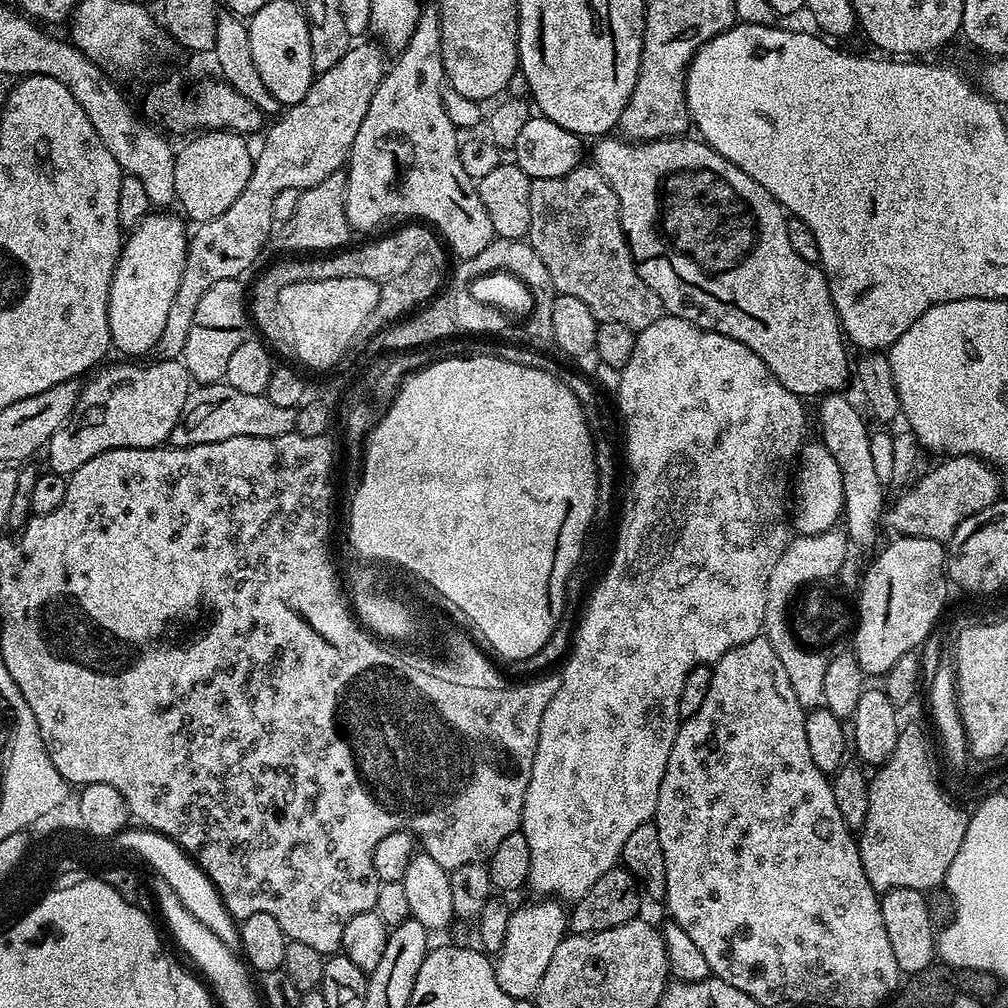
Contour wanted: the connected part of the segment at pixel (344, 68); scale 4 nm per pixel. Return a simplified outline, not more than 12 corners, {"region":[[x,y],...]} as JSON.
{"region":[[353,43],[267,125],[250,182],[195,225],[154,349],[180,360],[194,309],[274,236],[274,198],[347,165],[386,71]]}

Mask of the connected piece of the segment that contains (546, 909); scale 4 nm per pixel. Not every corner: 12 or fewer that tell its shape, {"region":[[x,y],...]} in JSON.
{"region":[[555,898],[511,913],[498,986],[519,1000],[535,997],[569,931]]}

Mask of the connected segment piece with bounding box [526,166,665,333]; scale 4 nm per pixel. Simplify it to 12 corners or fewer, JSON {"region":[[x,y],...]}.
{"region":[[595,166],[532,181],[561,296],[637,333],[665,315]]}

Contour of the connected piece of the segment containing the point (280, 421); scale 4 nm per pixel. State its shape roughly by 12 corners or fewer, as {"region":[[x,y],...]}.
{"region":[[226,383],[193,387],[167,443],[282,438],[296,409]]}

